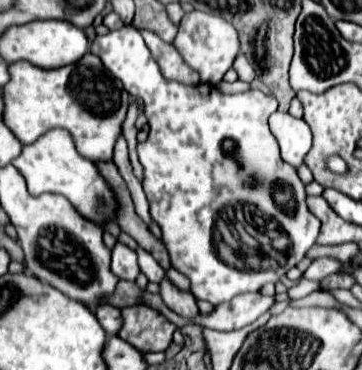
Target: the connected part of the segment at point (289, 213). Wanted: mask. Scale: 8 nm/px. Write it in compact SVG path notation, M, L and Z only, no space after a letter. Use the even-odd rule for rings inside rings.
M125 24L119 30L109 30L103 36L95 36L91 42L91 52L101 58L105 68L117 76L131 94L139 94L145 102L145 116L149 122L149 138L137 144L139 162L143 164L143 190L149 200L149 212L153 222L159 224L163 232L163 244L171 256L171 266L191 280L191 294L197 300L207 300L213 306L229 302L237 294L259 292L267 282L279 282L287 270L297 266L311 246L315 246L321 222L307 208L305 184L297 176L297 170L285 164L279 156L279 146L269 130L267 118L277 110L277 100L261 90L247 90L241 94L223 94L209 84L181 84L175 80L165 80L161 68L155 64L149 48L145 46L141 34ZM229 206L253 206L263 216L273 218L281 230L289 236L291 248L287 250L287 260L279 268L269 270L237 270L227 266L215 246L213 228L219 214Z

